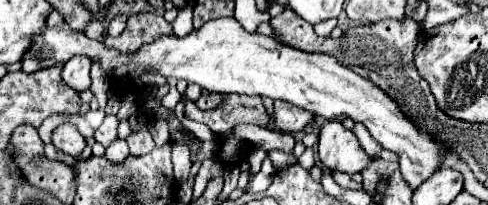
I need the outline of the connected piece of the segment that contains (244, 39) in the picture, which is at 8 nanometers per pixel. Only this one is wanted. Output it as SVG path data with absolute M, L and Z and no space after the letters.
M212 19L200 29L178 37L162 35L152 43L142 45L134 53L120 53L108 49L100 41L88 39L84 33L70 29L70 25L50 27L40 37L36 37L32 49L24 55L22 71L34 73L58 63L66 63L72 55L86 55L90 59L98 57L102 71L108 77L140 77L148 71L156 71L166 79L184 79L196 83L206 91L214 93L240 93L240 95L268 95L272 99L290 101L310 113L322 115L326 119L352 117L366 125L370 135L384 147L400 157L400 173L406 183L416 189L424 179L428 179L440 165L440 155L446 151L444 145L426 137L398 111L398 105L386 97L386 93L372 85L368 79L348 71L334 57L324 53L306 53L288 45L282 45L274 37L264 37L260 33L248 33L236 19Z

